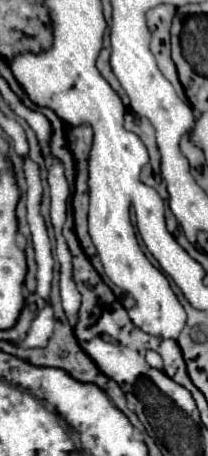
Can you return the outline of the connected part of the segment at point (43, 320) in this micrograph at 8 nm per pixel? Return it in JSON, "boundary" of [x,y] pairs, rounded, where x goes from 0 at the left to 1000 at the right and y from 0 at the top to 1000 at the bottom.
{"boundary":[[[216,671],[149,702],[139,732],[111,746],[111,759],[216,759],[216,750],[236,746],[245,732],[255,732],[255,680],[245,680],[245,671]]]}

